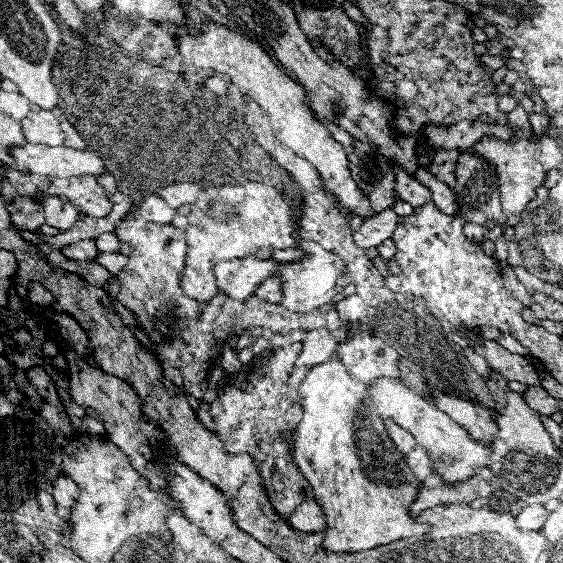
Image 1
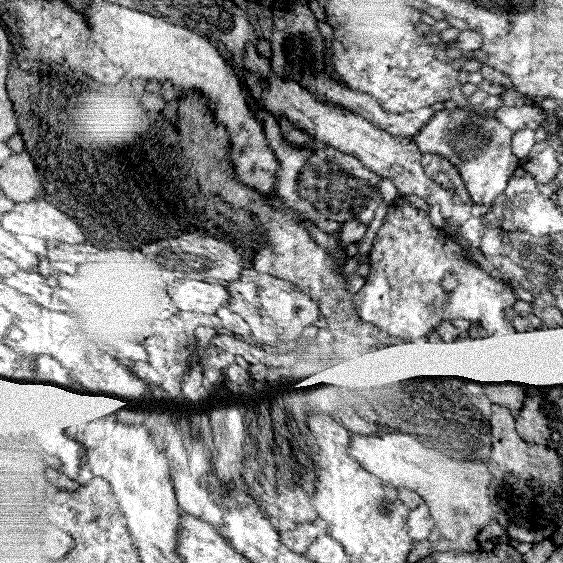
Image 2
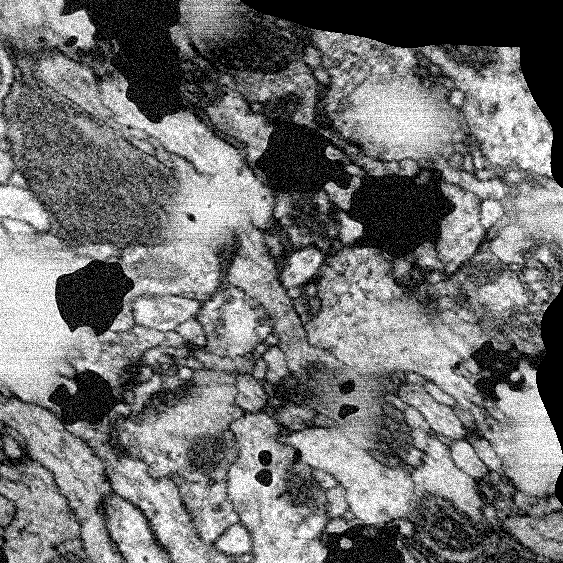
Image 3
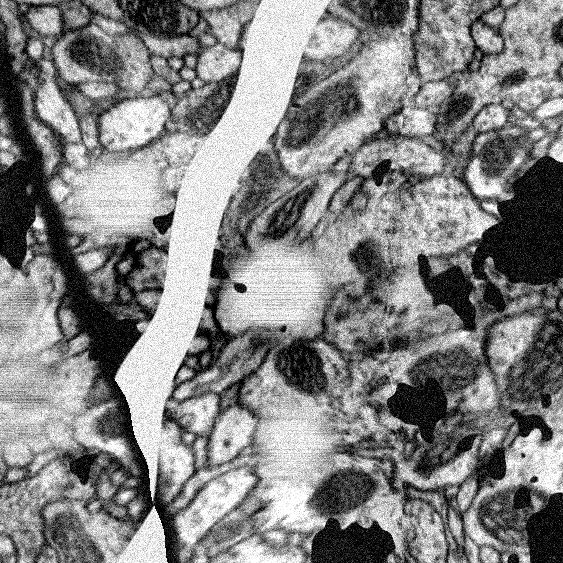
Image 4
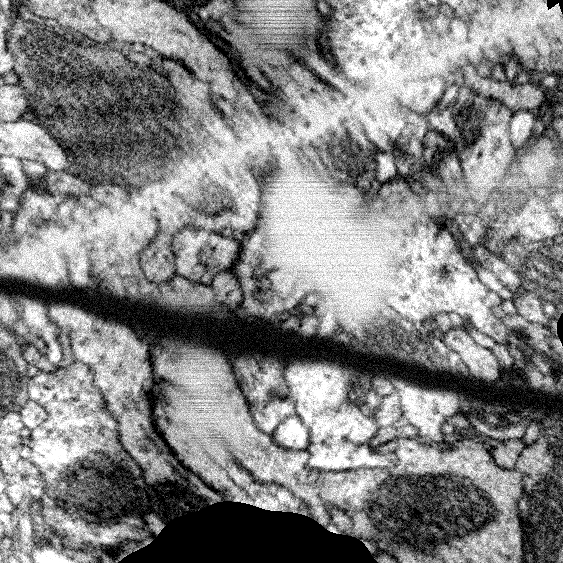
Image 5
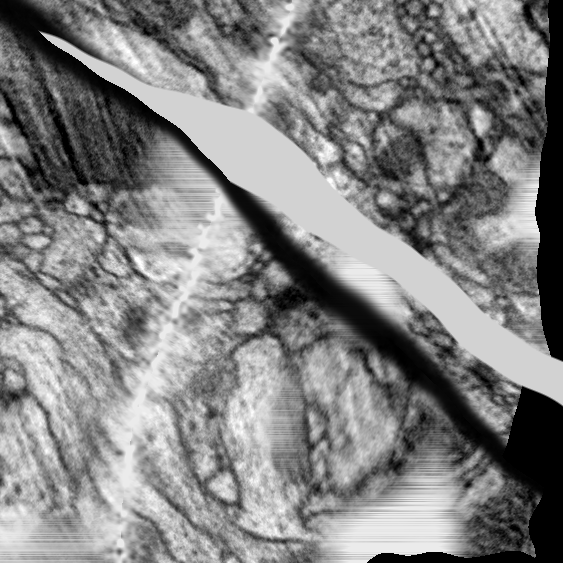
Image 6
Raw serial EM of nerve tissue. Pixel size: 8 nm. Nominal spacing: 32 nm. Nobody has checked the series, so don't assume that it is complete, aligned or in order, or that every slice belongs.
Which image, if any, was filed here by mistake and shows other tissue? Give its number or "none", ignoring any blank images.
4

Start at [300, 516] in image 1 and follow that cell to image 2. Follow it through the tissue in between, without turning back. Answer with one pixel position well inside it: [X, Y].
[324, 551]

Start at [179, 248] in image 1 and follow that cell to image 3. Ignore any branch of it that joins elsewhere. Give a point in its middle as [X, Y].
[107, 359]

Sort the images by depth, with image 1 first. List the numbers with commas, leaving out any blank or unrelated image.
1, 6, 3, 5, 2

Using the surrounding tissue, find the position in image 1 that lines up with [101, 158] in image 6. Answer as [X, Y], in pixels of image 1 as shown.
[184, 162]

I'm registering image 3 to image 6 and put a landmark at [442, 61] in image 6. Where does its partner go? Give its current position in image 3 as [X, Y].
[460, 152]

